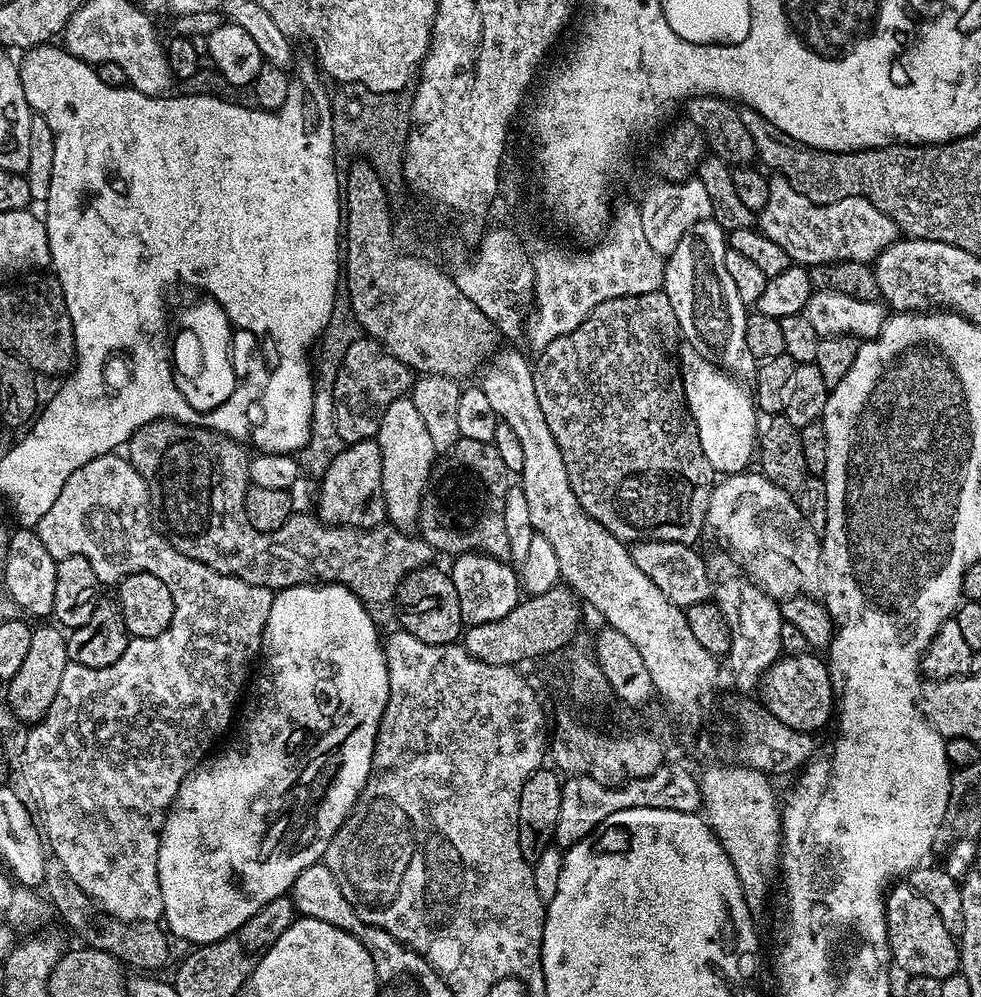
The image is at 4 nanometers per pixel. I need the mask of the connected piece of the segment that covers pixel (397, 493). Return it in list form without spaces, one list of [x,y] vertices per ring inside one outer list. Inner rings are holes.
[[[411,398],[395,400],[386,406],[374,439],[382,454],[382,498],[387,523],[394,528],[415,529],[420,519],[424,488],[438,453],[430,439],[430,430],[426,430],[426,422],[422,422]]]

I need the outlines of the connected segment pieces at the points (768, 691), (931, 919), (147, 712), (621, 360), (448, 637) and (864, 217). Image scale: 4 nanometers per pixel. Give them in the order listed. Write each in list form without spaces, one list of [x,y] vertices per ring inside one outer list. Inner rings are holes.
[[[805,650],[799,654],[784,654],[765,670],[758,689],[759,699],[778,722],[786,722],[799,732],[819,733],[824,723],[834,716],[832,683],[827,663],[819,655]],[[761,696],[761,697],[760,697]]]
[[[896,882],[891,885],[886,896],[888,921],[888,941],[892,951],[892,963],[908,976],[925,976],[945,980],[960,972],[960,945],[957,937],[942,926],[942,918],[938,918],[938,910],[922,898],[908,883]]]
[[[120,454],[99,456],[94,458],[94,462],[86,462],[86,466],[74,470],[74,474],[70,474],[70,478],[66,478],[66,486],[62,486],[62,494],[58,494],[54,506],[50,506],[49,512],[42,517],[42,522],[36,525],[34,530],[42,538],[42,546],[46,546],[46,550],[50,550],[50,552],[56,552],[53,557],[56,561],[64,558],[64,552],[73,552],[75,556],[84,552],[81,557],[86,558],[90,562],[90,566],[94,566],[94,574],[100,572],[98,578],[104,576],[101,585],[115,585],[131,572],[149,572],[154,574],[154,578],[162,578],[162,582],[166,582],[166,586],[174,598],[174,614],[170,626],[154,638],[129,639],[126,650],[122,654],[122,658],[118,658],[118,662],[105,668],[91,668],[81,664],[68,663],[62,674],[62,683],[58,686],[58,695],[54,697],[54,702],[50,702],[50,710],[46,710],[43,720],[29,727],[26,750],[22,757],[23,767],[28,767],[28,772],[32,775],[33,782],[36,783],[34,792],[43,812],[42,828],[46,833],[46,844],[55,863],[61,864],[66,870],[66,874],[70,878],[74,878],[74,882],[78,882],[78,886],[92,899],[93,904],[99,906],[109,916],[127,921],[159,921],[164,914],[162,890],[158,886],[160,831],[166,822],[170,806],[178,794],[180,783],[205,756],[213,751],[212,743],[228,727],[230,727],[229,729],[233,727],[234,717],[237,715],[238,705],[241,703],[242,693],[246,688],[246,681],[249,679],[248,671],[251,668],[253,671],[260,656],[260,643],[266,626],[266,618],[270,618],[270,606],[274,592],[273,589],[266,586],[254,586],[250,582],[242,582],[233,576],[218,574],[218,570],[210,570],[210,566],[202,566],[202,562],[194,562],[194,558],[186,558],[186,554],[174,550],[167,536],[154,523],[154,516],[148,502],[148,487],[142,474],[138,474],[138,470],[134,470],[131,460]]]
[[[661,290],[650,294],[610,298],[610,302],[602,302],[594,306],[594,310],[590,310],[590,314],[569,336],[550,342],[550,346],[546,346],[534,360],[538,406],[542,406],[546,426],[550,426],[550,434],[554,434],[554,442],[558,442],[558,450],[562,452],[562,462],[566,462],[566,474],[570,478],[570,486],[578,502],[586,510],[586,514],[590,514],[590,518],[623,542],[665,540],[692,546],[697,543],[695,540],[699,538],[700,531],[705,531],[706,528],[708,503],[714,487],[714,473],[710,462],[706,462],[706,454],[702,454],[702,442],[698,442],[696,423],[692,420],[684,397],[684,377],[678,363],[678,345],[681,340],[678,318],[674,318],[674,306],[670,306],[670,298],[666,298],[666,294]]]
[[[436,566],[414,570],[398,586],[394,604],[400,607],[399,627],[414,634],[414,638],[431,644],[454,644],[461,639],[465,627],[462,606],[458,606],[458,590],[454,590],[454,582],[447,571],[439,572]]]
[[[773,175],[768,185],[770,186],[770,198],[766,198],[766,206],[758,213],[758,227],[766,234],[766,238],[778,242],[778,246],[786,250],[789,261],[797,265],[833,264],[843,260],[872,262],[875,261],[878,253],[886,250],[886,246],[890,246],[898,239],[895,222],[886,214],[882,214],[882,210],[878,210],[878,206],[874,206],[866,198],[851,196],[829,204],[812,204],[810,198],[798,194],[798,190],[790,186],[785,176]]]

